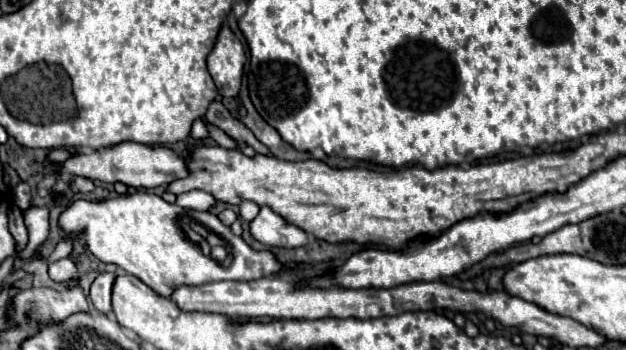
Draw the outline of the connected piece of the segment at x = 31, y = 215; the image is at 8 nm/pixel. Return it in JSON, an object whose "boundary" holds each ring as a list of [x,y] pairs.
{"boundary":[[[30,206],[28,210],[22,212],[22,216],[24,216],[24,226],[28,228],[30,240],[28,240],[28,246],[18,256],[30,258],[32,252],[36,250],[36,246],[40,246],[48,236],[48,208]]]}

